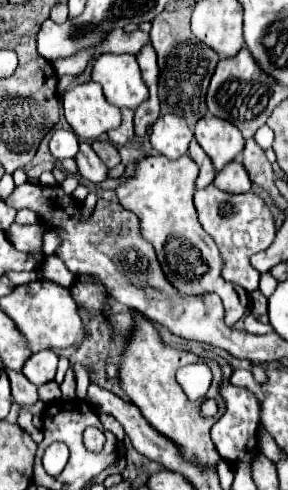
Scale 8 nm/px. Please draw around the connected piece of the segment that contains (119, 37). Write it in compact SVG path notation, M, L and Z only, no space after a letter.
M114 28L108 32L108 36L104 38L102 52L112 52L112 54L136 54L146 42L150 42L148 34L142 30L134 30L134 32L124 32L122 28Z

